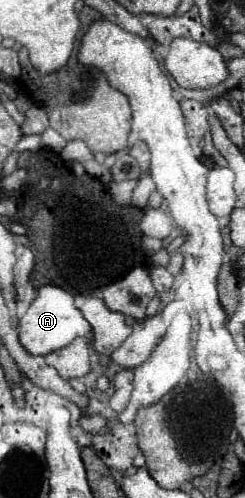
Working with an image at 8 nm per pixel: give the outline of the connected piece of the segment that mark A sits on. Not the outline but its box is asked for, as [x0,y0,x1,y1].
[19,286,91,356]

